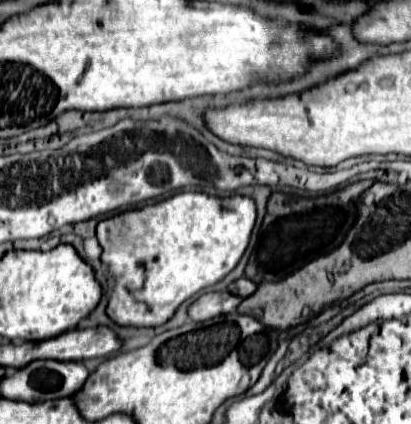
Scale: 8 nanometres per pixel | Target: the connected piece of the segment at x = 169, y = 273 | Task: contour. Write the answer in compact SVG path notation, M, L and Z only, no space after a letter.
M178 192L158 204L98 222L102 264L114 282L106 314L118 326L146 328L168 322L184 300L234 270L248 246L254 222L252 198L216 198L202 192Z

